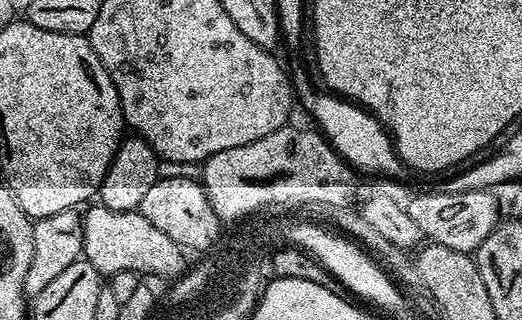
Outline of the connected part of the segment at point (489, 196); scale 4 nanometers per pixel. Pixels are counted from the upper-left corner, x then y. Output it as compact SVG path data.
M489 188L464 190L459 193L426 193L412 198L410 203L407 202L406 208L427 240L452 251L473 254L500 223L496 193Z

